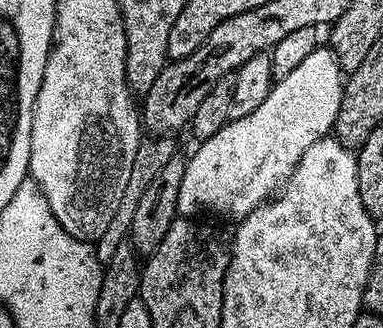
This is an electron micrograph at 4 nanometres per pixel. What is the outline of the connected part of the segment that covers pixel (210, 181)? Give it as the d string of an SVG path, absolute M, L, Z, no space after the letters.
M319 47L312 51L312 55L308 55L308 59L300 63L300 67L288 71L288 75L277 78L271 84L270 93L264 103L256 107L256 111L227 121L224 127L220 127L220 131L216 131L216 135L205 138L199 144L202 146L188 158L183 167L177 212L191 219L202 215L198 213L215 213L218 217L234 217L233 219L247 217L271 194L281 190L290 177L290 172L300 161L300 155L304 155L304 151L308 151L312 143L333 130L334 120L340 111L343 84L344 74L332 50Z

